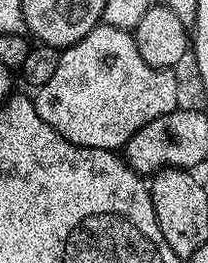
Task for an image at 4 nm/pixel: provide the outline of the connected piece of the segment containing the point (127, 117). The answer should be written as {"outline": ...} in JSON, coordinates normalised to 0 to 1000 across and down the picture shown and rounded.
{"outline":[[[495,84],[462,95],[452,114],[433,114],[433,129],[413,129],[413,144],[394,144],[375,160],[356,160],[332,183],[303,186],[284,202],[288,232],[269,243],[269,262],[231,289],[231,308],[192,335],[192,354],[168,354],[163,392],[183,433],[202,449],[202,464],[221,464],[221,479],[240,479],[279,510],[298,510],[298,525],[317,525],[341,548],[375,551],[380,563],[534,563],[543,570],[591,567],[596,551],[663,494],[683,494],[683,479],[702,479],[721,464],[740,464],[740,449],[779,449],[779,433],[817,433],[870,392],[865,380],[865,319],[846,308],[846,274],[798,259],[745,259],[721,251],[683,224],[683,205],[663,205],[663,175],[654,171],[654,141],[620,110],[553,106]]]}

